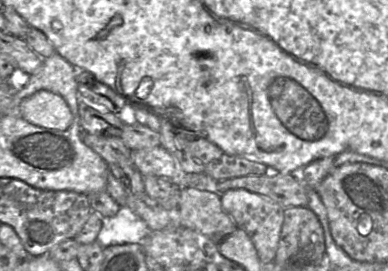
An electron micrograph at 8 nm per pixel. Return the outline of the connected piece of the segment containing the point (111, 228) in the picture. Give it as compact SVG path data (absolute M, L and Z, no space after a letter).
M120 207L113 217L102 218L102 229L97 241L105 248L111 245L142 244L152 230L128 207Z

